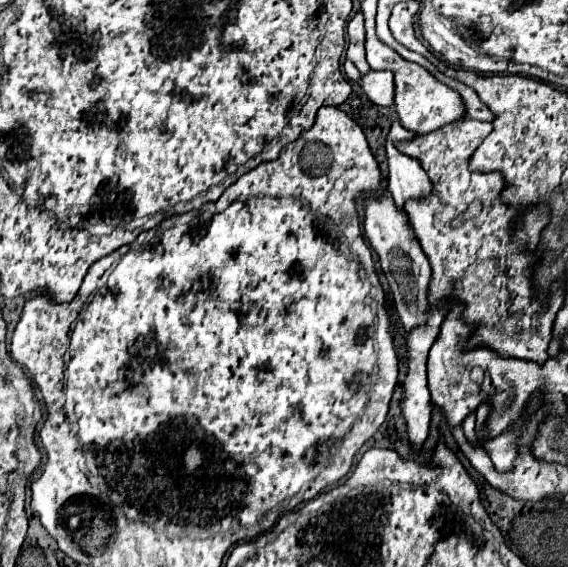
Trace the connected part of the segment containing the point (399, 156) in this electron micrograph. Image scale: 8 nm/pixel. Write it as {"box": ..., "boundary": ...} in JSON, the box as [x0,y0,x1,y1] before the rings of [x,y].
{"box":[386,120,430,210],"boundary":[[[396,120],[390,128],[388,140],[386,140],[386,156],[388,156],[388,190],[394,196],[396,206],[402,210],[404,202],[410,198],[422,198],[430,194],[430,178],[426,178],[426,172],[414,162],[414,158],[406,158],[402,152],[394,148],[396,140],[414,138],[416,134],[410,134],[408,130],[402,130],[400,122]]]}

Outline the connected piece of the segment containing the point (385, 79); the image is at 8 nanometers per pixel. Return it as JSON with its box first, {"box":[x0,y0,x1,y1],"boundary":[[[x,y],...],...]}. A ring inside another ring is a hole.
{"box":[344,60,394,106],"boundary":[[[346,60],[344,72],[348,78],[358,82],[364,94],[378,106],[392,106],[394,104],[394,74],[390,70],[370,70],[368,74],[360,74],[358,68]]]}

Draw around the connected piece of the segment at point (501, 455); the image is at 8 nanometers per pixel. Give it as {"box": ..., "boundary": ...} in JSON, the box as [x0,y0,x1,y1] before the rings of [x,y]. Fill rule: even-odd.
{"box":[486,428,516,472],"boundary":[[[512,428],[508,432],[504,432],[498,438],[492,438],[490,442],[486,442],[486,450],[490,450],[490,458],[494,462],[494,466],[502,472],[510,470],[514,458],[516,458],[516,430]]]}

